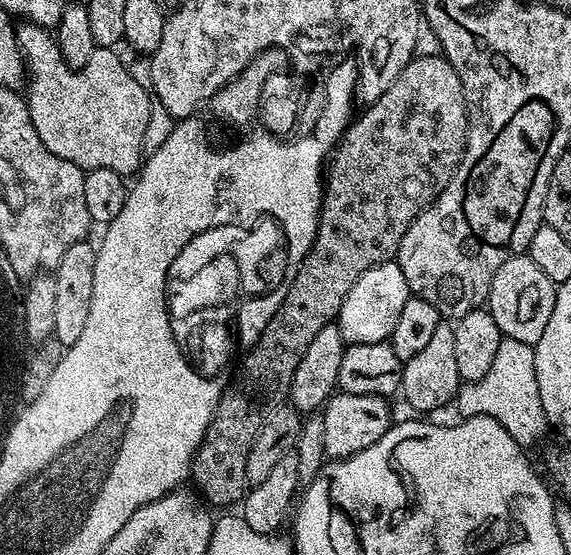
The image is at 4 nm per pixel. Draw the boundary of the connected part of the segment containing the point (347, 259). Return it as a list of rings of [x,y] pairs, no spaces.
[[[416,55],[407,63],[404,71],[400,71],[400,75],[396,75],[396,79],[392,79],[388,91],[384,91],[384,95],[380,95],[380,99],[369,102],[367,109],[370,110],[359,121],[358,118],[351,120],[350,124],[346,127],[346,132],[343,133],[341,139],[338,140],[338,144],[332,150],[332,156],[328,161],[328,176],[325,178],[322,191],[322,209],[318,212],[318,230],[316,231],[314,242],[308,251],[308,255],[302,260],[302,266],[296,271],[296,279],[292,279],[292,283],[288,287],[288,295],[284,295],[284,299],[280,303],[276,315],[272,315],[268,327],[264,327],[264,331],[260,335],[258,342],[245,354],[246,362],[243,363],[242,370],[239,373],[237,370],[231,376],[230,383],[227,385],[225,391],[222,392],[222,397],[218,400],[216,411],[208,423],[204,439],[200,443],[198,450],[194,452],[194,462],[190,465],[190,477],[195,485],[193,488],[211,506],[237,506],[242,498],[246,496],[248,492],[246,483],[246,476],[248,475],[248,451],[252,451],[252,443],[256,439],[260,427],[264,427],[264,419],[268,419],[268,415],[272,410],[287,400],[290,394],[292,375],[296,371],[296,366],[299,365],[300,359],[304,359],[304,351],[308,351],[308,346],[312,343],[312,339],[316,334],[325,325],[331,324],[337,318],[340,307],[344,303],[348,291],[352,291],[356,279],[360,279],[360,275],[364,275],[364,271],[368,271],[377,265],[383,265],[385,261],[391,260],[397,254],[400,247],[400,239],[404,239],[408,227],[412,227],[414,220],[442,194],[444,187],[448,187],[452,175],[458,169],[462,153],[466,150],[466,100],[464,99],[464,87],[462,86],[460,75],[456,71],[456,67],[452,67],[452,63],[444,55],[437,57],[419,57]]]

